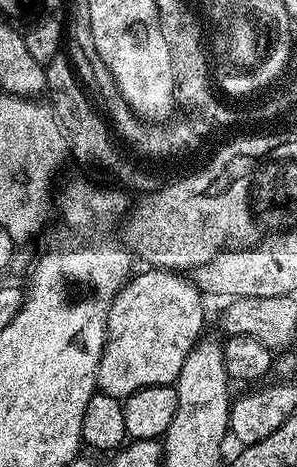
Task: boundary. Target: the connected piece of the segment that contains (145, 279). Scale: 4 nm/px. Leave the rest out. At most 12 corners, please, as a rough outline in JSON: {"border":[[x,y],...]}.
{"border":[[150,267],[107,322],[97,386],[172,385],[205,328],[192,279]]}

